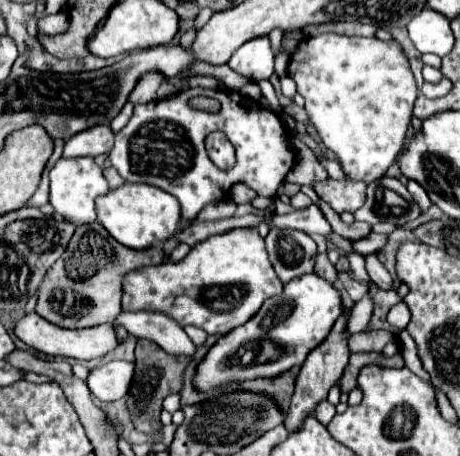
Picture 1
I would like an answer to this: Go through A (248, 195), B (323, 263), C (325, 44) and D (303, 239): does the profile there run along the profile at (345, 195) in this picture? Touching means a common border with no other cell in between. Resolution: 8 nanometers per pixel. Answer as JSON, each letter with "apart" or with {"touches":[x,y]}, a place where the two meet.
{"A":"apart","B":"apart","C":{"touches":[358,181]},"D":"apart"}

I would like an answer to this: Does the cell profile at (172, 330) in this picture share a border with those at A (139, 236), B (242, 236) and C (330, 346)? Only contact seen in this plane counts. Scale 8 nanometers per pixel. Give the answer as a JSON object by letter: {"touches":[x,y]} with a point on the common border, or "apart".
{"A":"apart","B":{"touches":[156,312]},"C":"apart"}

